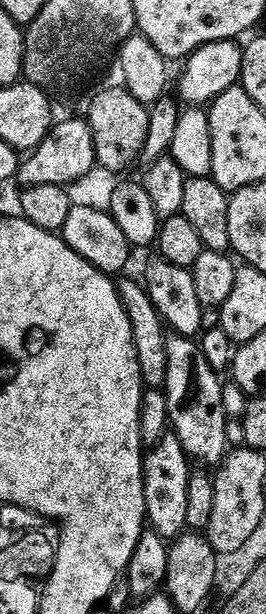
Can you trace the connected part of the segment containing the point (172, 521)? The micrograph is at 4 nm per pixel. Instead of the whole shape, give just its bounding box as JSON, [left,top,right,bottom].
[143,432,191,540]

